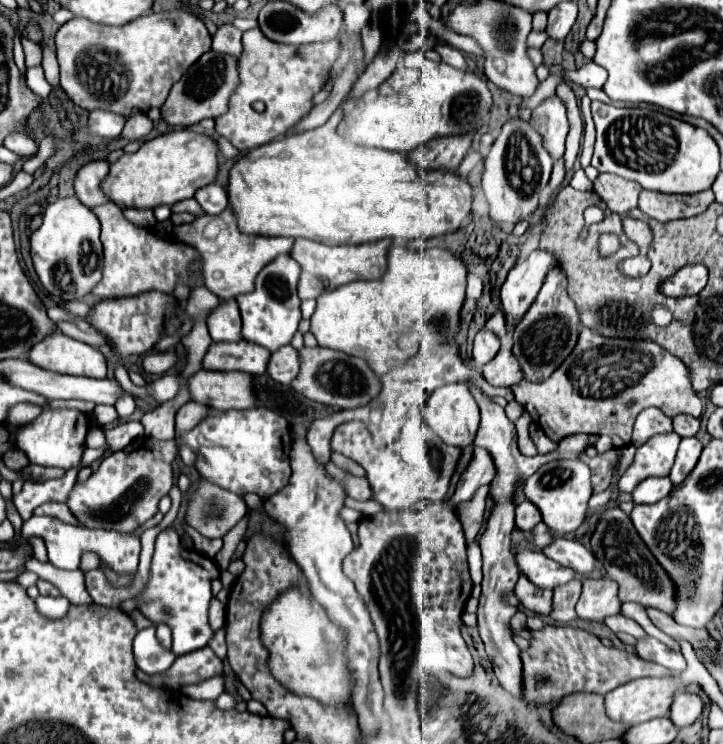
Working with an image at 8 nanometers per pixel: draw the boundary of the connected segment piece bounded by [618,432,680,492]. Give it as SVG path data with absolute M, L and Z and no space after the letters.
M676 432L656 434L646 444L636 450L634 462L620 478L620 490L632 492L632 488L650 476L668 476L674 464L674 456L680 444L680 436Z

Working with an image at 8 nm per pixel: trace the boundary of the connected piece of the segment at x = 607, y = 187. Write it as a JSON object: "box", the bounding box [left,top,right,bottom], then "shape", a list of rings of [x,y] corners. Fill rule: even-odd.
{"box":[594,174,642,216],"shape":[[[600,174],[594,180],[594,192],[608,204],[612,212],[626,216],[632,208],[637,207],[642,186],[614,174]]]}

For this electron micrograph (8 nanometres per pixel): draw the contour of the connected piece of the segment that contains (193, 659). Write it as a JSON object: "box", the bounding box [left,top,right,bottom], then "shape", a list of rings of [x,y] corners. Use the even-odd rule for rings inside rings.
{"box":[136,646,224,690],"shape":[[[210,646],[176,658],[172,668],[168,672],[164,672],[164,676],[148,676],[148,674],[136,670],[136,676],[140,680],[144,680],[152,686],[168,686],[174,690],[176,690],[176,684],[186,684],[186,682],[198,684],[198,682],[204,682],[204,680],[220,676],[220,674],[224,674],[224,662],[214,654],[214,650]]]}

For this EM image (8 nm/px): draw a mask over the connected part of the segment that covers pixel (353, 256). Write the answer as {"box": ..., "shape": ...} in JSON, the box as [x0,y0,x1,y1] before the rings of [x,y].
{"box":[292,238,390,300],"shape":[[[298,238],[292,248],[292,258],[300,264],[300,280],[298,280],[298,296],[300,300],[318,298],[322,290],[332,290],[342,284],[354,280],[378,280],[386,268],[386,254],[390,248],[390,240],[368,242],[360,246],[326,246],[308,238]]]}

